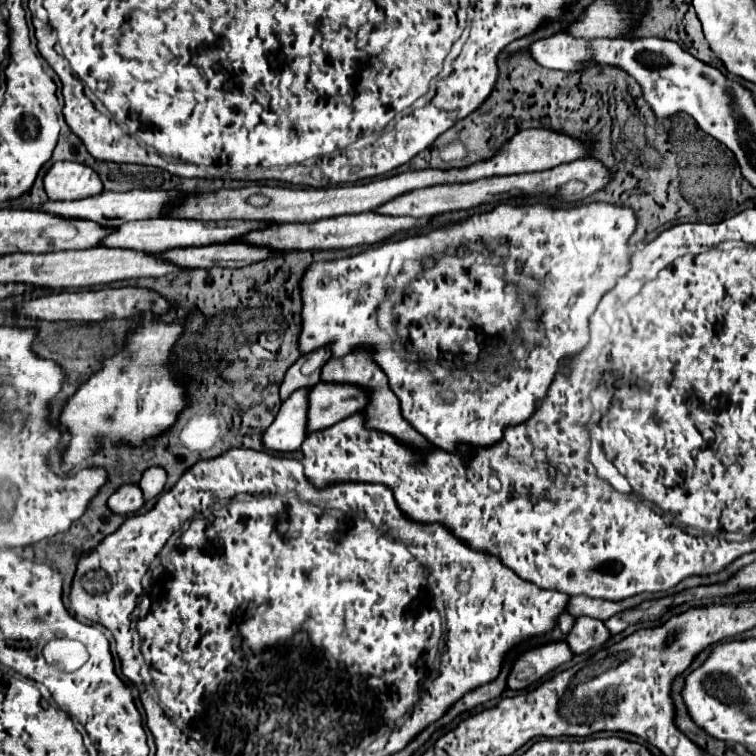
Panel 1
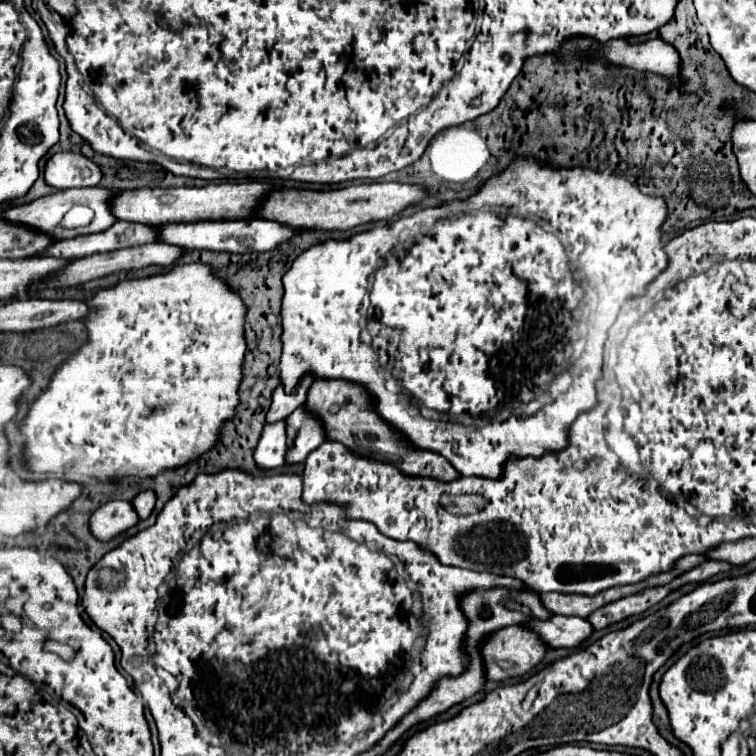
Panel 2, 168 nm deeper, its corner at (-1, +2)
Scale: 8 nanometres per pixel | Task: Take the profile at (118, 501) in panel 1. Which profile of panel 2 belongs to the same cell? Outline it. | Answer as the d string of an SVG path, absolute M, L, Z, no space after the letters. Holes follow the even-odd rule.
M115 499L105 505L101 505L93 517L91 517L91 533L97 535L97 539L107 541L129 527L133 527L139 521L139 515L131 501L125 499Z

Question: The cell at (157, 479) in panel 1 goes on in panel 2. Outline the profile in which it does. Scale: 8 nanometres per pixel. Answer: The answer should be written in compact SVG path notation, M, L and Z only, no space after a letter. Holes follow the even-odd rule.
M153 489L141 491L141 493L133 499L133 507L137 509L139 519L147 519L147 517L151 515L151 511L153 511L153 507L155 507L155 499L157 499L157 495L155 495Z

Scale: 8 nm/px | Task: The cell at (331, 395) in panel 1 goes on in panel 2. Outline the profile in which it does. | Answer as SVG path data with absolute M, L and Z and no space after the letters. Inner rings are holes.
M305 405L295 409L287 417L287 437L289 437L289 457L287 463L303 463L305 457L325 441L325 427Z

